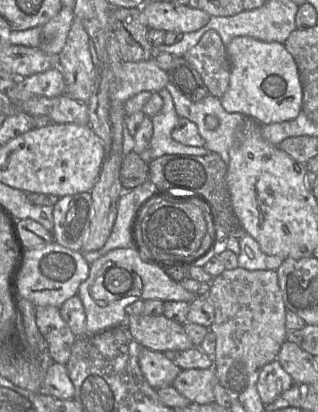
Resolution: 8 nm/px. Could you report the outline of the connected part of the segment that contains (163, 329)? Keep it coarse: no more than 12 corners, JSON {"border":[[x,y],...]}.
{"border":[[161,314],[128,316],[134,339],[154,351],[194,346],[183,324]]}

